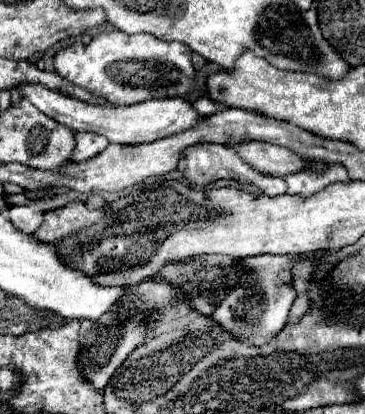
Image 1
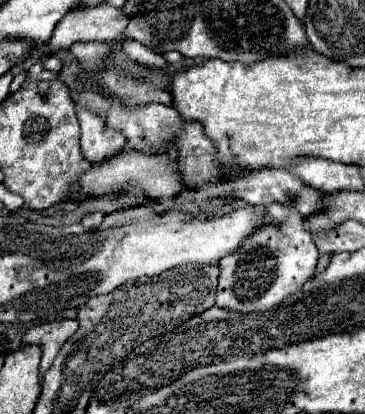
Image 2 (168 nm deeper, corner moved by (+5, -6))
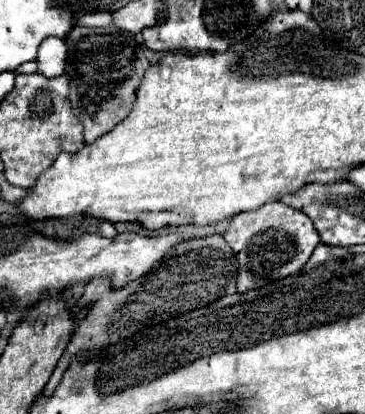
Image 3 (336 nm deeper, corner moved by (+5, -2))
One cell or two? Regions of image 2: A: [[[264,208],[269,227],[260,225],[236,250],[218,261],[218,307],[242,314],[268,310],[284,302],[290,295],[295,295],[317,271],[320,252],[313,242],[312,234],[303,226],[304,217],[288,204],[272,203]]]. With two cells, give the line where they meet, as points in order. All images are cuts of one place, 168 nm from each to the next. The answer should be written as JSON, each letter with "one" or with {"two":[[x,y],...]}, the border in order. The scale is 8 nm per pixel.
{"A":"one"}

